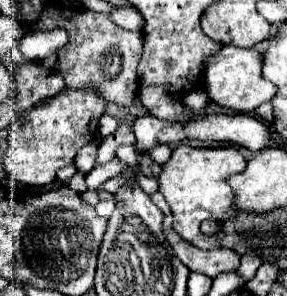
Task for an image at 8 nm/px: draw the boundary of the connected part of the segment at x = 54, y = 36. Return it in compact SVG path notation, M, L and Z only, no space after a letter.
M56 27L50 31L26 33L20 41L20 49L26 57L30 57L30 61L40 61L40 59L46 59L50 53L54 53L56 49L66 47L68 41L70 41L68 33Z

